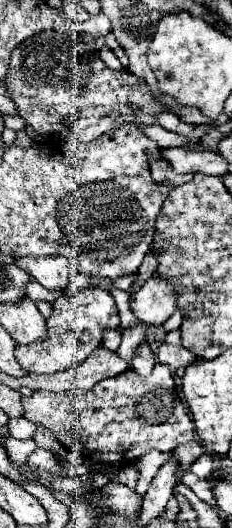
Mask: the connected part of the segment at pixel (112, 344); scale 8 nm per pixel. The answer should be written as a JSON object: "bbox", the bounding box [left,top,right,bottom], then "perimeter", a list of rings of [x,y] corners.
{"bbox":[103,330,121,350],"perimeter":[[[107,330],[103,334],[103,346],[109,350],[117,350],[121,344],[121,332],[119,330]]]}

